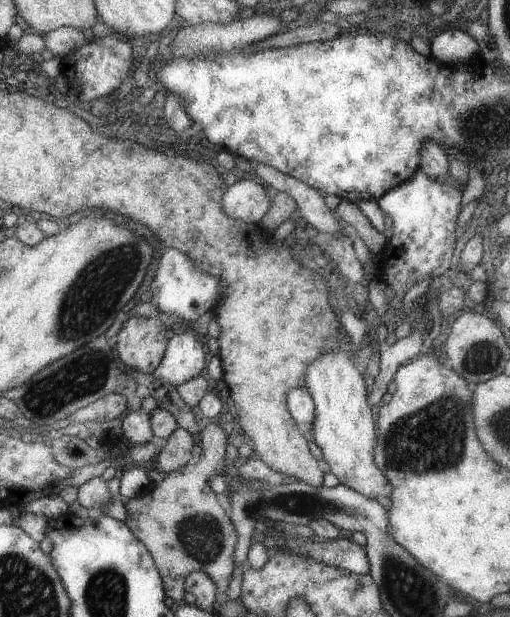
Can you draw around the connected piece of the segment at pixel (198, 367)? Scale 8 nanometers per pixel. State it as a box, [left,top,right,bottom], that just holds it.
[152,323,205,386]

